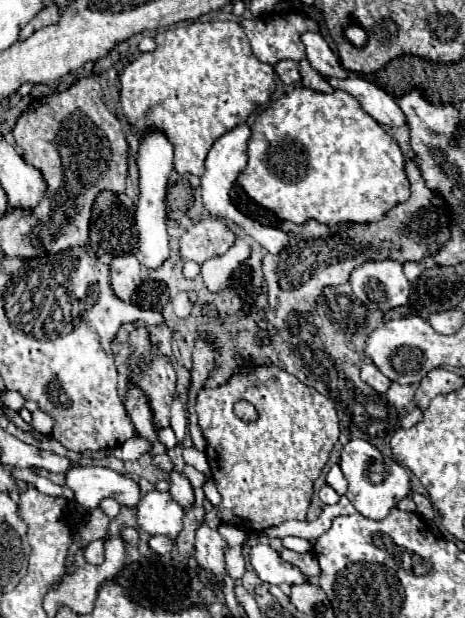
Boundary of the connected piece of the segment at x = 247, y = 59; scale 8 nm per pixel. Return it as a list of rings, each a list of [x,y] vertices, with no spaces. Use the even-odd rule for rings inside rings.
[[[213,20],[213,22],[191,22],[187,26],[177,26],[161,30],[155,34],[157,48],[143,52],[137,60],[129,62],[121,72],[121,108],[129,124],[135,128],[137,136],[145,130],[159,130],[175,148],[173,168],[179,174],[201,176],[205,170],[205,156],[213,142],[225,132],[239,124],[245,124],[249,114],[265,104],[275,92],[275,70],[271,64],[257,60],[249,48],[249,40],[237,22]]]

